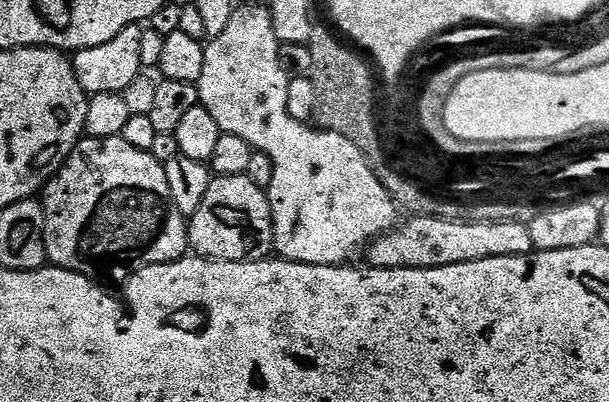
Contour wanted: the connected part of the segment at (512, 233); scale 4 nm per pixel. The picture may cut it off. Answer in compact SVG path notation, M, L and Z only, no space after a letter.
M413 216L410 222L402 221L400 225L382 234L368 247L370 267L379 270L398 270L399 268L419 268L429 270L432 266L446 266L447 264L463 264L475 260L487 260L499 256L523 256L534 253L533 241L529 224L519 220L483 220L482 222L464 221L456 218L438 216Z

